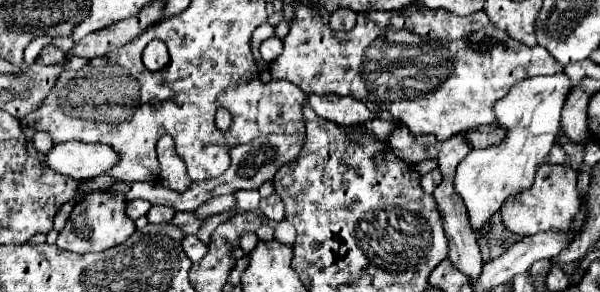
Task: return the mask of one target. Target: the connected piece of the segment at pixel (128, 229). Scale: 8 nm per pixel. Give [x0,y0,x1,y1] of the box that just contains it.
[58,192,136,254]

